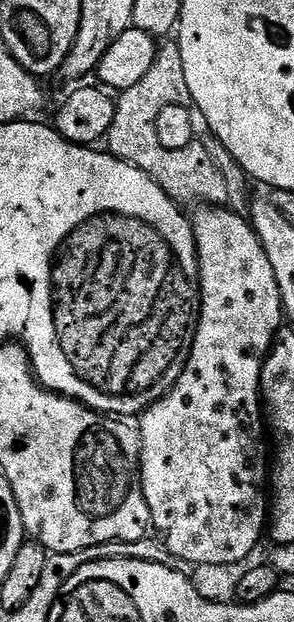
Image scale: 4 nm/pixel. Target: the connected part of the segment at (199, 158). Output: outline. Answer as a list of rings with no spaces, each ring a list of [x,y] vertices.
[[[167,42],[171,43],[165,44],[164,47],[162,44],[158,48],[149,73],[145,73],[145,77],[141,77],[141,81],[137,81],[137,85],[125,89],[118,96],[113,125],[109,129],[105,140],[106,150],[118,159],[124,159],[124,161],[131,163],[137,169],[141,169],[149,178],[157,181],[157,185],[161,185],[161,189],[168,197],[180,205],[188,205],[187,203],[195,203],[194,205],[226,204],[225,177],[221,177],[221,169],[217,169],[217,165],[213,162],[213,157],[209,157],[209,149],[205,149],[205,145],[194,141],[183,149],[167,149],[158,140],[157,117],[161,113],[161,109],[174,103],[186,105],[191,103],[191,94],[185,85],[185,65],[181,65],[181,53],[179,52],[178,42]]]

